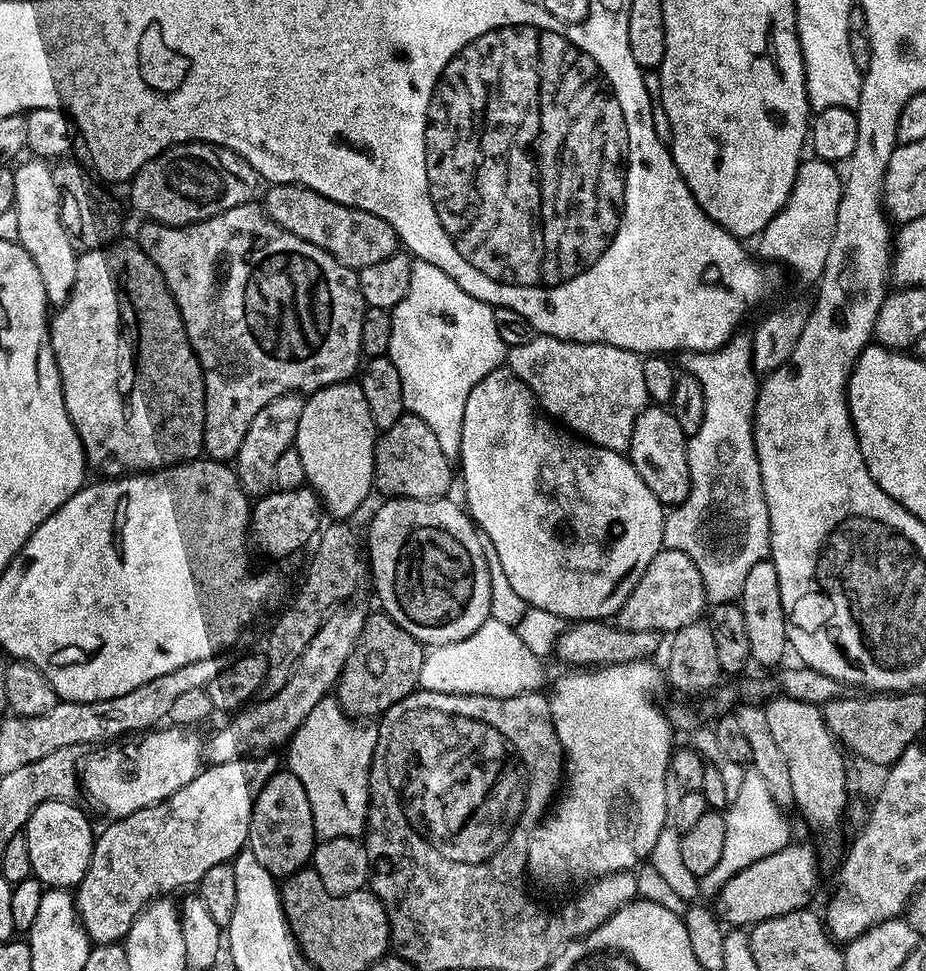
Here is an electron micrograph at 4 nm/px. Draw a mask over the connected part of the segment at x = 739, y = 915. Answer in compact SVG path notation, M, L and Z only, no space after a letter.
M789 842L785 848L778 850L774 854L770 854L766 858L758 858L758 862L754 862L750 866L746 866L746 870L742 870L738 874L734 874L734 878L730 878L720 889L718 895L715 897L714 911L721 921L728 926L751 926L758 923L760 920L765 920L771 916L778 914L790 914L794 910L805 907L809 903L808 899L812 896L812 891L816 888L816 856L818 860L818 852L811 848L808 844L796 844L796 842Z

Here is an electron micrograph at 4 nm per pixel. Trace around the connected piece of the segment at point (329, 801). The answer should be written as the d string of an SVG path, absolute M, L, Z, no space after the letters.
M335 695L323 696L310 710L310 714L302 722L287 745L287 767L296 775L298 782L306 790L306 798L310 798L310 810L314 814L316 835L320 840L329 840L339 836L359 837L366 824L360 817L360 804L368 802L368 774L371 770L372 755L375 753L377 725L372 722L357 722L347 712L340 709L340 701Z

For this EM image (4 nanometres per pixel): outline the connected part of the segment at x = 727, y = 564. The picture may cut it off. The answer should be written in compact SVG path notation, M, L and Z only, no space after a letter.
M733 335L713 352L686 352L683 353L683 371L689 372L698 382L702 382L702 390L706 399L706 415L702 420L702 427L698 433L687 439L687 466L690 468L691 488L688 496L679 505L675 505L664 517L663 542L664 547L681 550L698 568L702 576L705 599L711 604L735 603L742 592L743 583L746 582L746 575L756 562L760 562L769 557L771 553L771 540L769 538L769 508L766 506L765 494L762 490L761 468L758 466L756 447L753 440L752 415L756 412L756 398L759 392L758 376L752 367L752 341L747 335Z

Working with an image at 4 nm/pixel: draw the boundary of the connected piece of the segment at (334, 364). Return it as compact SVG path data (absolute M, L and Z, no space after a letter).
M249 202L242 206L234 206L222 214L214 214L205 220L193 224L173 226L144 222L138 237L140 249L144 251L158 266L178 310L182 314L182 322L186 326L186 334L190 338L190 346L204 371L204 452L207 459L221 462L235 461L238 446L242 446L242 438L246 438L246 429L254 422L258 410L266 406L266 402L274 402L274 398L282 398L287 392L311 394L320 388L328 388L332 384L351 381L357 375L362 364L362 318L366 307L360 289L360 277L357 269L348 268L338 258L334 258L326 250L314 246L314 242L306 242L298 238L290 230L282 230L264 212L259 203Z

